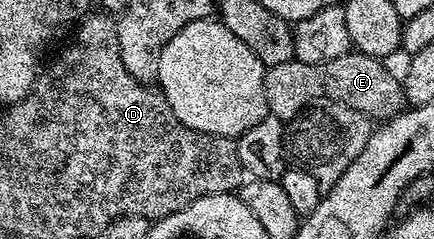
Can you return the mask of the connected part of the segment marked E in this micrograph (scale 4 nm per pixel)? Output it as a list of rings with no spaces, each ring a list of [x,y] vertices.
[[[349,52],[338,56],[338,60],[326,60],[322,64],[306,64],[293,60],[286,64],[269,66],[264,72],[268,113],[281,118],[287,124],[303,114],[317,100],[327,100],[332,104],[354,108],[373,120],[392,118],[405,109],[406,99],[401,79],[397,75],[395,78],[384,66],[387,65],[381,59],[359,52]]]

